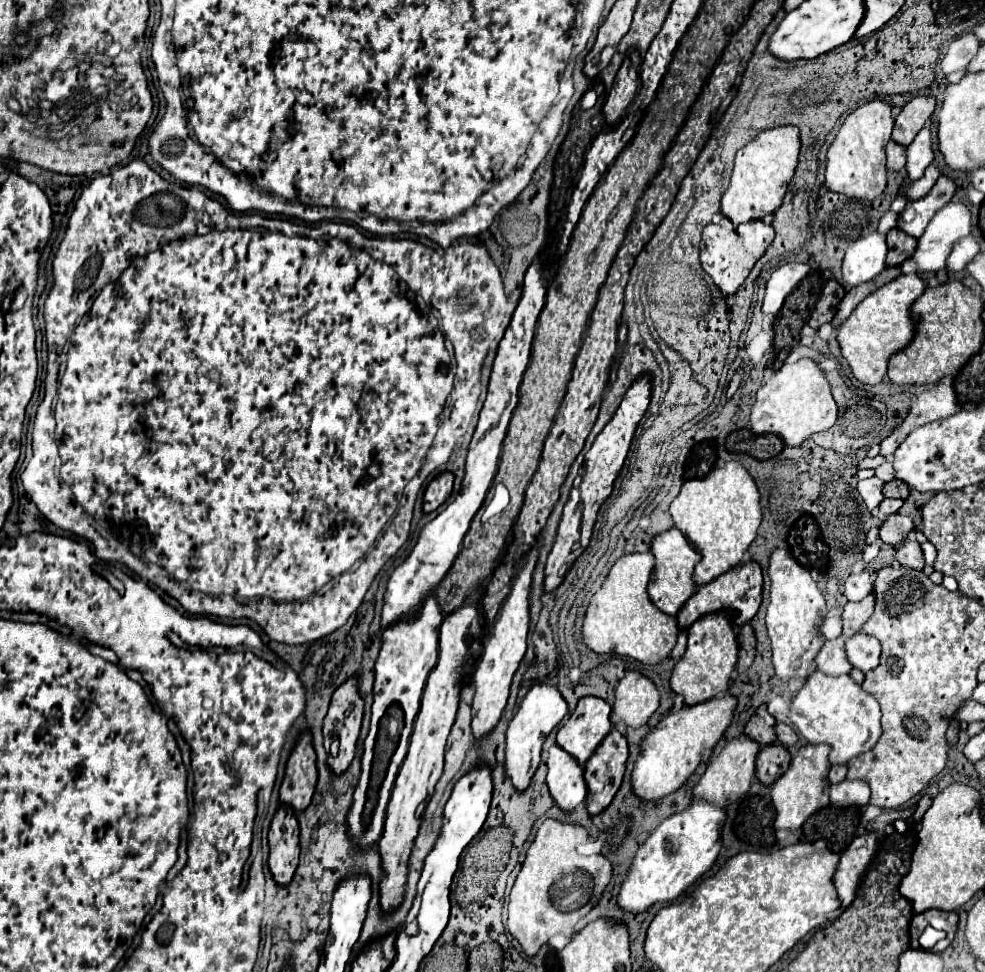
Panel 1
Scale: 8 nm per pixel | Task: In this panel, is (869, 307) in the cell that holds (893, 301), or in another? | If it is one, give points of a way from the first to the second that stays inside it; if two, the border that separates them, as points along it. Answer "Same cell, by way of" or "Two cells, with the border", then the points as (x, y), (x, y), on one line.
Same cell, by way of (870, 307)

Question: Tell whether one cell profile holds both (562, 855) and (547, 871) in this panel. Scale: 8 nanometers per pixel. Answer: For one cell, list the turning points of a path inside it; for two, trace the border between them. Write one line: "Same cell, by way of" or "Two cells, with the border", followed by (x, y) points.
Same cell, by way of (556, 865)

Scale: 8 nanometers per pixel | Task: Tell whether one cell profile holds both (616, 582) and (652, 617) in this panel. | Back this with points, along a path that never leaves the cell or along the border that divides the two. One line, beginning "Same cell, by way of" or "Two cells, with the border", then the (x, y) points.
Same cell, by way of (650, 617)

